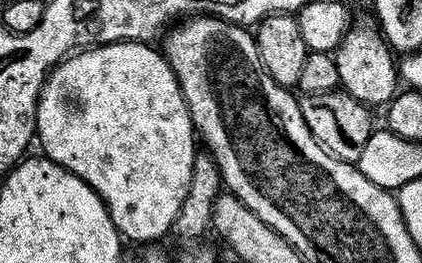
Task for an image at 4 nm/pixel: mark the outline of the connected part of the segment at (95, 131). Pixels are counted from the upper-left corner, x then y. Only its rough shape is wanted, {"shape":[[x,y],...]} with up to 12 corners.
{"shape":[[150,43],[75,50],[34,114],[45,158],[123,240],[171,234],[196,132]]}

